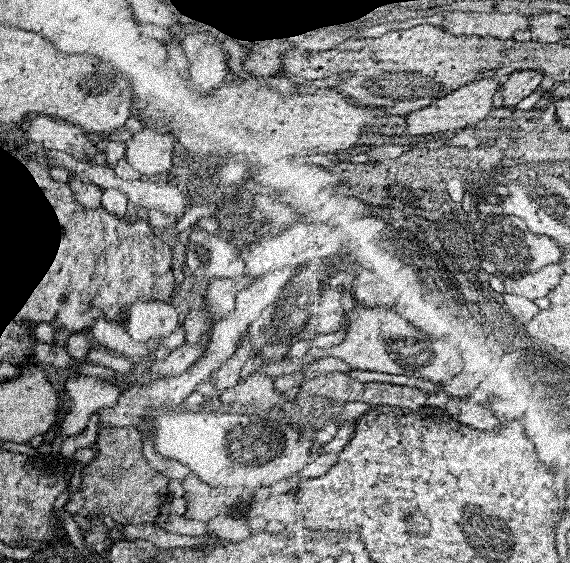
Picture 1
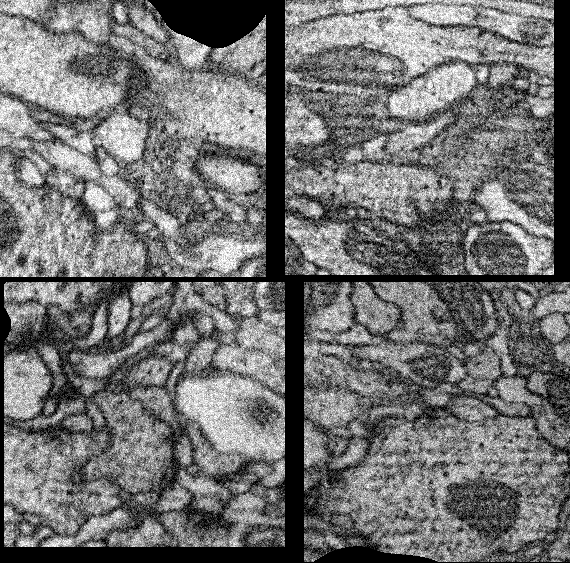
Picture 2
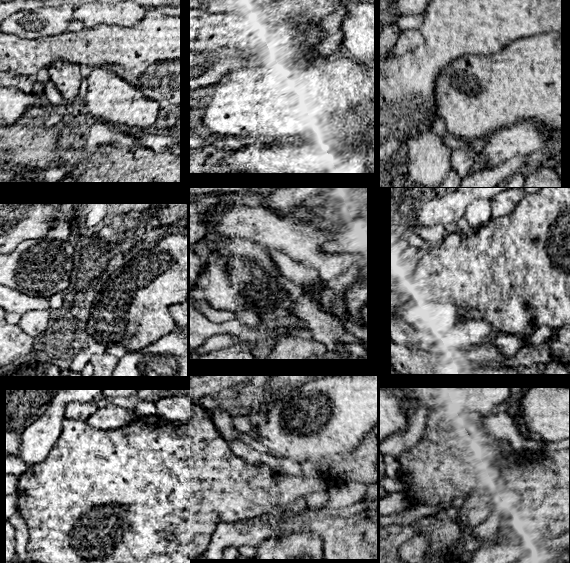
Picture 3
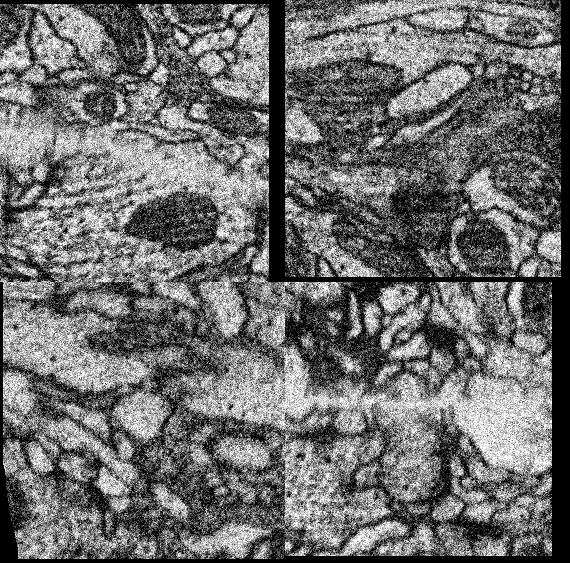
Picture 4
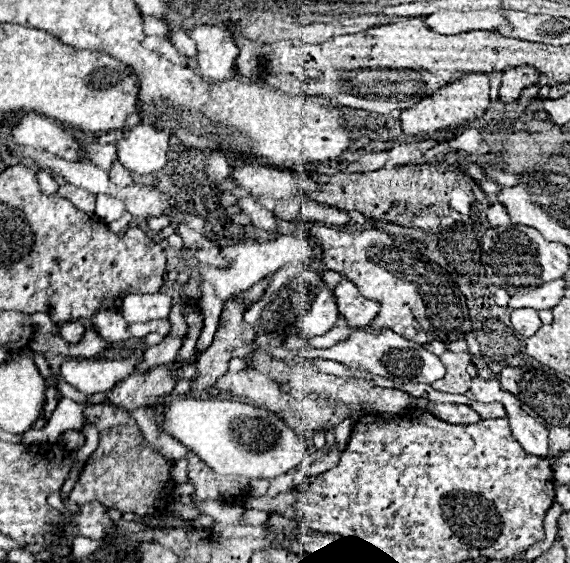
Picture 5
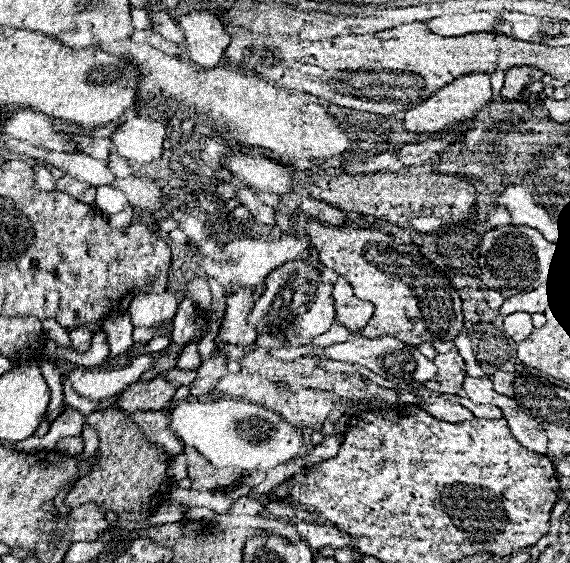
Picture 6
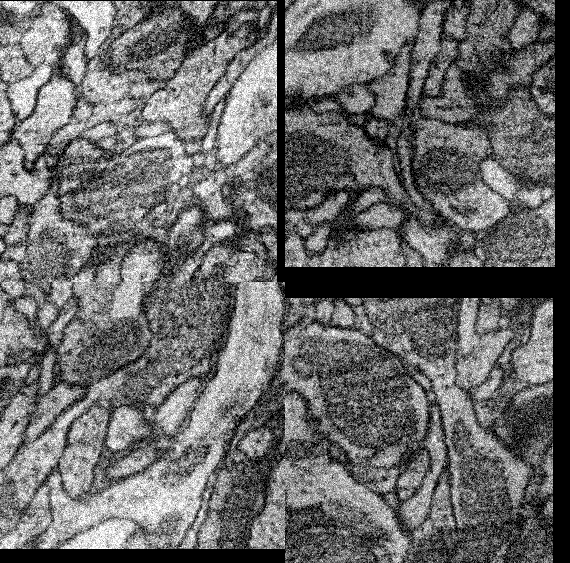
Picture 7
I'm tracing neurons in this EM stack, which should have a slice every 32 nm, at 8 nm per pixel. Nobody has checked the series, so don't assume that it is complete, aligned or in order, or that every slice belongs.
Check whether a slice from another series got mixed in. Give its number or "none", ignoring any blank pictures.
7

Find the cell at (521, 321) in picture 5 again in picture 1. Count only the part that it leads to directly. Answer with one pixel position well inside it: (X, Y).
(522, 308)

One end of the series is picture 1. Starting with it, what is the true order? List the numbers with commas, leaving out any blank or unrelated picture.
1, 3, 5, 6, 2, 4

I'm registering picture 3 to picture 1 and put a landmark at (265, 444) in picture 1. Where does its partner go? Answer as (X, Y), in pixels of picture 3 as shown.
(298, 417)

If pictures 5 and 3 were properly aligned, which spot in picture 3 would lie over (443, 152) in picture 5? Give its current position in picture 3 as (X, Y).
(117, 142)

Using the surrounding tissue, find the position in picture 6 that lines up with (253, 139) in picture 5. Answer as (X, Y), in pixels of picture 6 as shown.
(251, 131)

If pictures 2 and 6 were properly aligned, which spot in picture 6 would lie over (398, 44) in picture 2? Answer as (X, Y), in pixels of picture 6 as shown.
(414, 61)

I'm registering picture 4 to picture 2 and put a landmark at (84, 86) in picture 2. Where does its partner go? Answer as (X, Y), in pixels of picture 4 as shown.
(100, 362)

